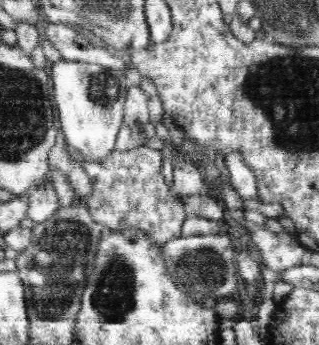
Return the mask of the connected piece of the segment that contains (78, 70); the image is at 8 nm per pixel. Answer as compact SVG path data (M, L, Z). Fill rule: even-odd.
M64 59L52 63L47 69L52 83L52 100L57 105L60 130L64 134L67 145L76 149L84 160L103 161L115 150L116 137L123 123L127 96L125 74L98 64Z

